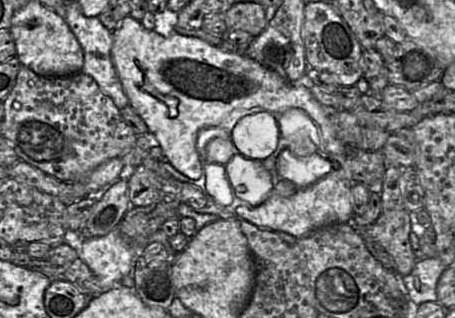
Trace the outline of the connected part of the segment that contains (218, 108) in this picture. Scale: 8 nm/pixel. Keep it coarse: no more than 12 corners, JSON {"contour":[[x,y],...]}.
{"contour":[[125,17],[112,62],[176,170],[206,169],[198,132],[302,110],[319,154],[346,145],[305,82]]}

